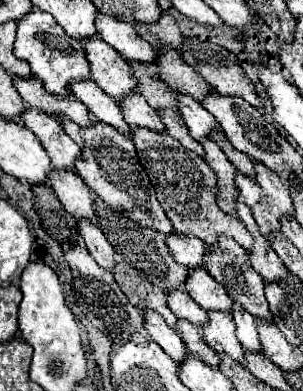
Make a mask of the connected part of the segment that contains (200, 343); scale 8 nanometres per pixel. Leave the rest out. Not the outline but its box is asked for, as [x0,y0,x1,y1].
[176,320,218,366]

